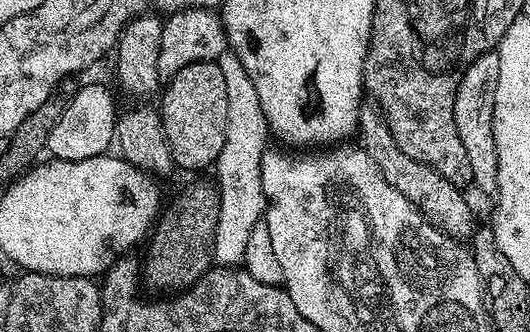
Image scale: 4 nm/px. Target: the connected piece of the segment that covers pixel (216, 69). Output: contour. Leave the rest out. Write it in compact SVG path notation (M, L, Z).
M217 61L188 63L184 71L169 78L170 85L161 94L160 112L164 135L172 151L175 166L181 169L206 169L215 164L224 151L224 135L228 127L228 94L224 91L224 75Z

